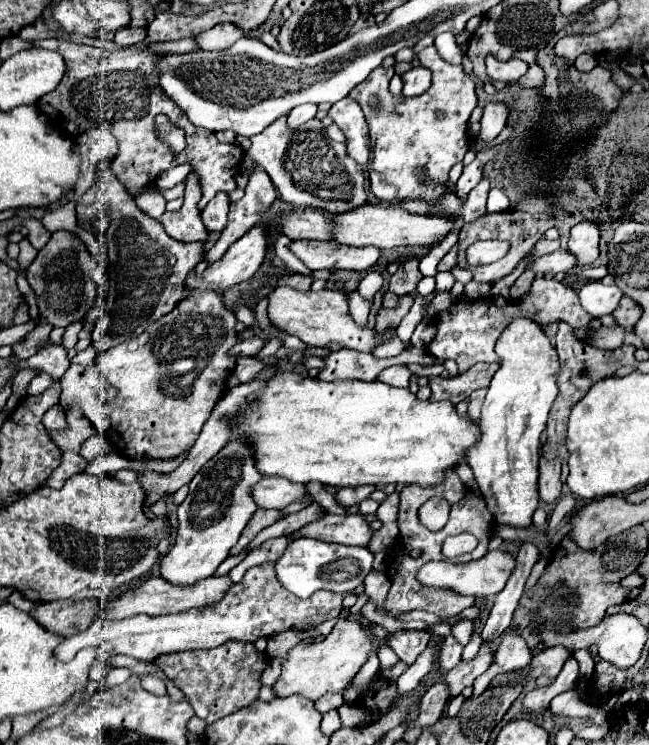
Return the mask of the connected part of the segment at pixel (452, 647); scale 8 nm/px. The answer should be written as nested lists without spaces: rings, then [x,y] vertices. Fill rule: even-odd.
[[[447,634],[447,636],[443,638],[441,656],[439,656],[441,672],[449,672],[455,664],[459,664],[459,660],[461,660],[461,652],[463,652],[463,646],[461,646],[451,634]]]

